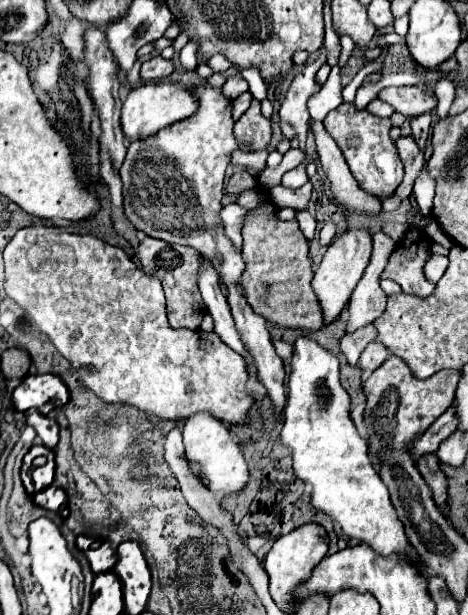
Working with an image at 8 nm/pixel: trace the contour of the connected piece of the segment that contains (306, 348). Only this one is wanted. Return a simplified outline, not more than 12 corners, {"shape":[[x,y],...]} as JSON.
{"shape":[[293,344],[281,442],[311,504],[419,568],[349,418],[339,360]]}

